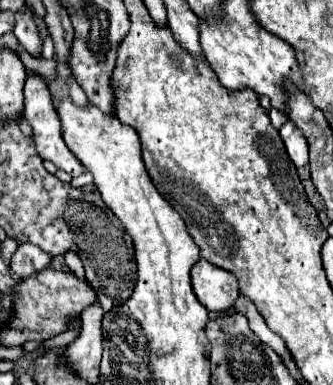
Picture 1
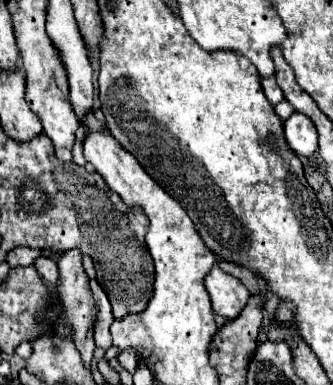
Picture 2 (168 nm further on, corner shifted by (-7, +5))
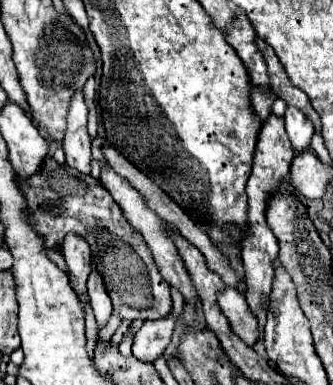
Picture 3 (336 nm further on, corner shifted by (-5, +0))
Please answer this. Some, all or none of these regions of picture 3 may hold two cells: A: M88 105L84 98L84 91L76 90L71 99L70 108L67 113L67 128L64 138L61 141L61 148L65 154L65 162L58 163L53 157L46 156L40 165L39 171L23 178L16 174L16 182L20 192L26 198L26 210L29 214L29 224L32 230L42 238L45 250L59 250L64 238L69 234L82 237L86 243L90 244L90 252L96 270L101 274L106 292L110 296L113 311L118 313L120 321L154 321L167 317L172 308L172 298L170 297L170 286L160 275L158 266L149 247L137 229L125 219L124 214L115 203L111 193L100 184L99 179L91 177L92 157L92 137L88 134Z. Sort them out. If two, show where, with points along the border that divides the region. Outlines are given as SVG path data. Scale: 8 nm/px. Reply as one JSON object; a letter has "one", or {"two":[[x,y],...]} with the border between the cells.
{"A":{"two":[[65,163],[84,174],[89,174]]}}

